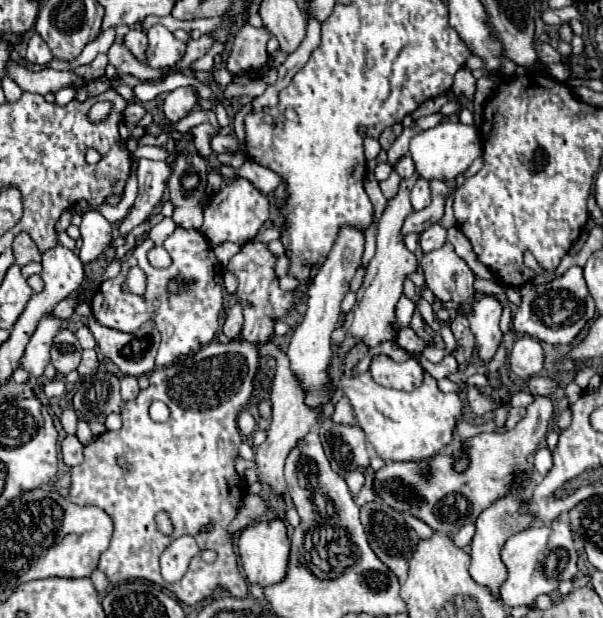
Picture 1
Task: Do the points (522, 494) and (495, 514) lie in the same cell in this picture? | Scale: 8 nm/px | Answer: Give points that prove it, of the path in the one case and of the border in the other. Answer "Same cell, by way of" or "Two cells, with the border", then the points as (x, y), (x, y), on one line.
Same cell, by way of (507, 501)

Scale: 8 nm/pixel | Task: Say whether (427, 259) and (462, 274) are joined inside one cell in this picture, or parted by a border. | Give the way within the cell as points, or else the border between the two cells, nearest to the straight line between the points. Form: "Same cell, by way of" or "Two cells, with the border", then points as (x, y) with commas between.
Same cell, by way of (433, 256), (462, 273)

